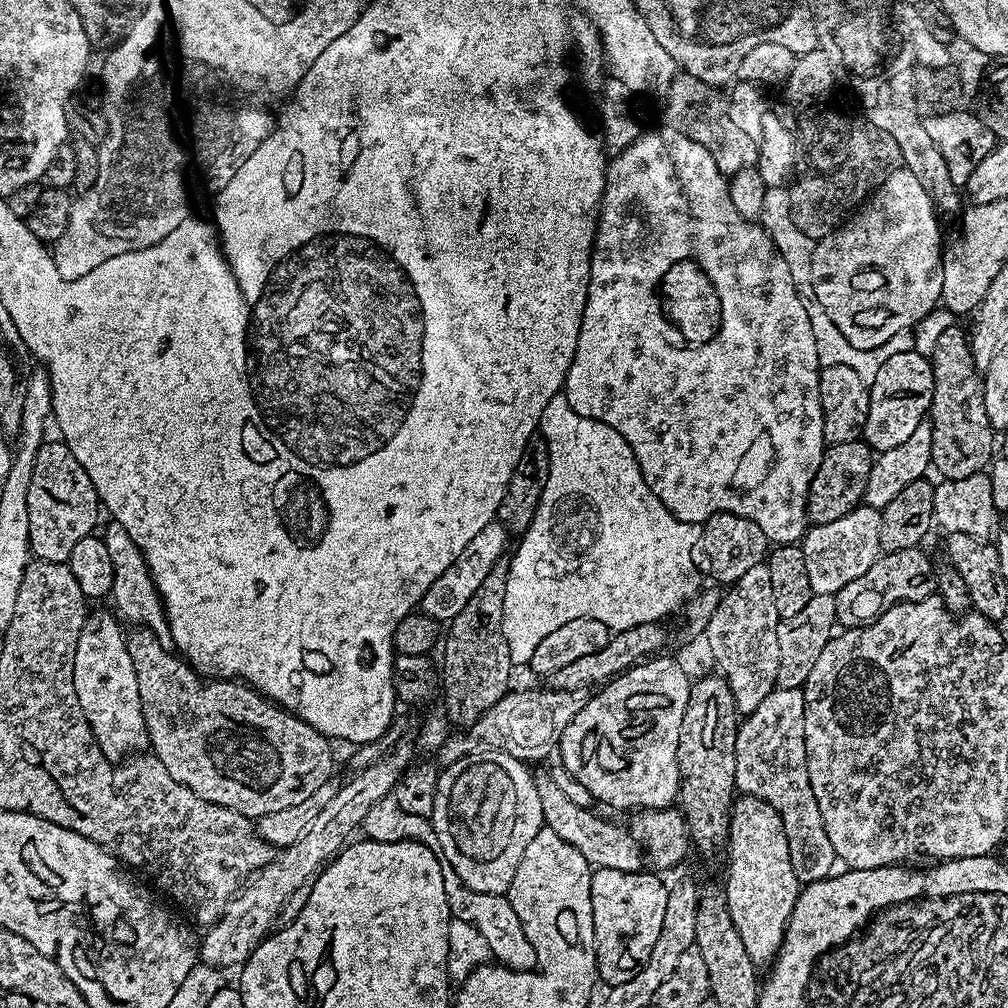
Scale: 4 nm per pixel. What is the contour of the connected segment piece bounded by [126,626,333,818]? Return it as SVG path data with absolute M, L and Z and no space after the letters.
M136 626L131 630L133 632L126 636L126 645L136 671L138 698L142 704L150 752L162 766L166 766L174 782L184 784L206 802L226 806L249 818L259 818L298 806L298 802L310 798L318 786L333 779L329 737L323 736L292 713L273 706L249 687L219 678L205 682L191 667L186 666L183 659L172 660L173 653L168 653L156 641L159 640L157 633L151 628Z

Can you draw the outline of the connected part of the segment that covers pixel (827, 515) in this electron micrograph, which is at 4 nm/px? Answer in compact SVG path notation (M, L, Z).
M860 438L841 444L830 444L823 450L824 457L815 461L808 482L808 493L802 505L803 515L809 525L834 522L834 518L842 518L857 507L863 495L865 478L872 469L874 459L872 450Z

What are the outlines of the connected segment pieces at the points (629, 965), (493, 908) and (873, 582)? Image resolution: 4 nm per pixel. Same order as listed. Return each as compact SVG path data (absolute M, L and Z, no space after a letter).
M596 868L592 874L592 913L594 914L594 938L596 939L596 971L599 979L605 980L605 985L621 984L622 982L630 982L630 978L634 978L634 974L638 970L638 966L646 962L646 958L650 958L650 950L654 946L654 942L658 942L658 930L660 929L660 913L662 911L662 888L660 892L659 875L652 874L649 876L646 870L639 872L627 872L626 870L612 870L610 868Z
M443 859L440 860L440 869L442 870L442 890L446 890L449 913L457 920L473 924L478 930L478 934L482 934L482 938L486 938L486 946L490 946L493 957L503 967L511 968L513 972L533 971L538 964L537 954L533 950L530 940L526 938L507 895L491 896L485 892L470 890L464 885L462 878L458 878L454 866L450 866L450 862Z
M919 547L886 552L876 557L874 566L860 578L846 582L836 592L836 618L841 625L859 626L867 624L882 615L888 607L905 600L918 600L934 588L934 566Z

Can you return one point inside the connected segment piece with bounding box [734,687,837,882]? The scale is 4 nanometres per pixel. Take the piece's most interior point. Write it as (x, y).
(770, 746)

